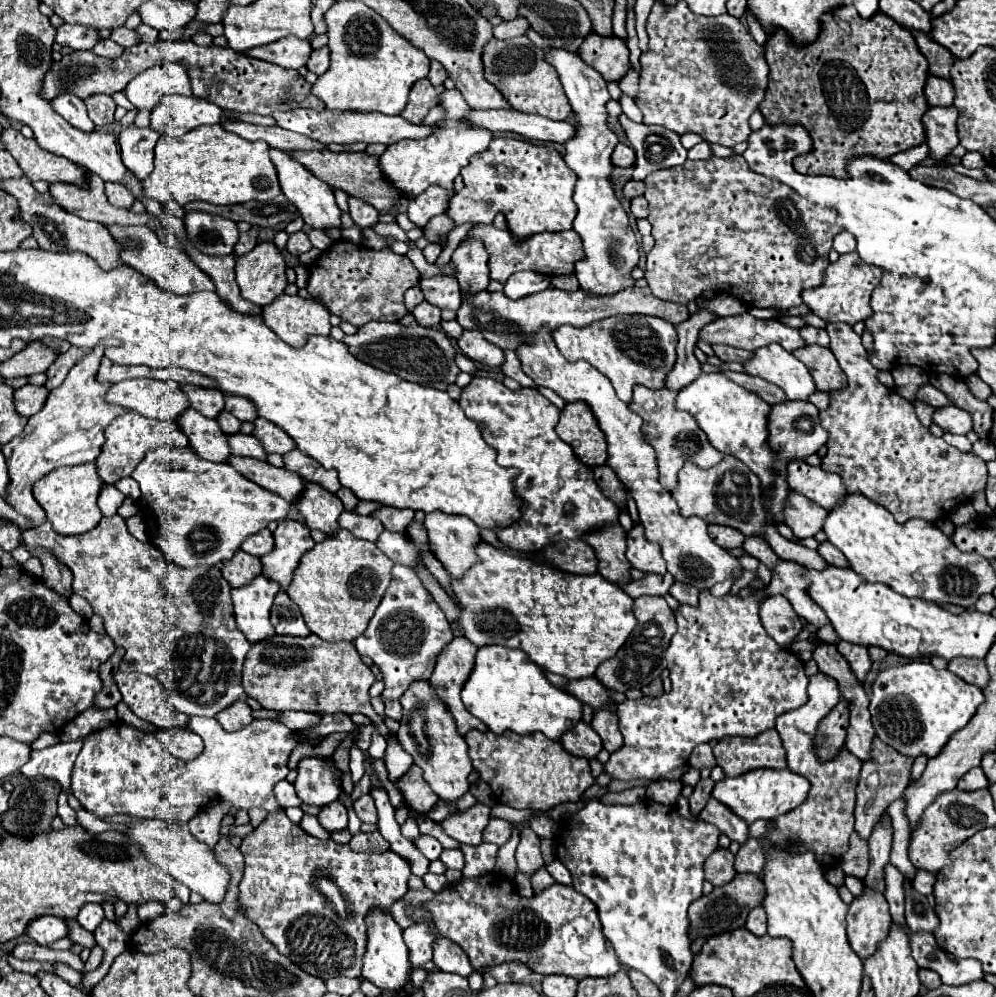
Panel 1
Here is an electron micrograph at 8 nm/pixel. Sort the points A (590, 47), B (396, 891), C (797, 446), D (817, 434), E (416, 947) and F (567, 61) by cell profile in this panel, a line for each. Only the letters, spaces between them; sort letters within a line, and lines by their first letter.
A
B
C D
E
F

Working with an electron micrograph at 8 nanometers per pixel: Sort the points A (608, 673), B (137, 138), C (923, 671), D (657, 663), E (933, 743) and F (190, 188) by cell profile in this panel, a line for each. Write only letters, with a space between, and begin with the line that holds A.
A D
B
C E
F

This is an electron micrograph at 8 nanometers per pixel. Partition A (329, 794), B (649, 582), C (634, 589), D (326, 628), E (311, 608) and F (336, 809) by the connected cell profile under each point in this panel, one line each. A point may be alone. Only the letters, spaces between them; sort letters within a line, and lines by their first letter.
A
B C
D E
F

